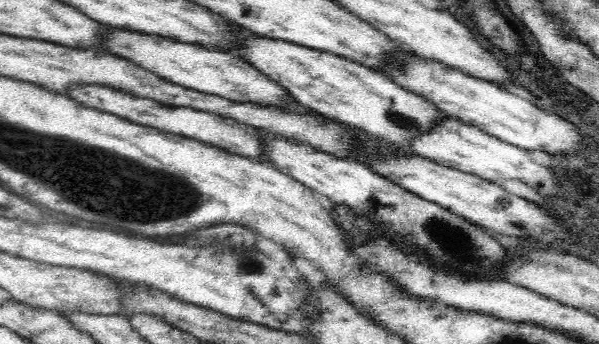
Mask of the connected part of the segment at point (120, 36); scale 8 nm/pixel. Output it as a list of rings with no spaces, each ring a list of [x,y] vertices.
[[[107,26],[104,28],[108,36],[108,53],[125,58],[153,72],[161,79],[179,84],[183,88],[221,96],[233,102],[249,102],[271,107],[287,106],[295,102],[285,88],[270,80],[244,58],[239,58],[233,53],[209,50],[191,44],[179,44],[175,40],[121,31],[121,29],[115,30]]]

